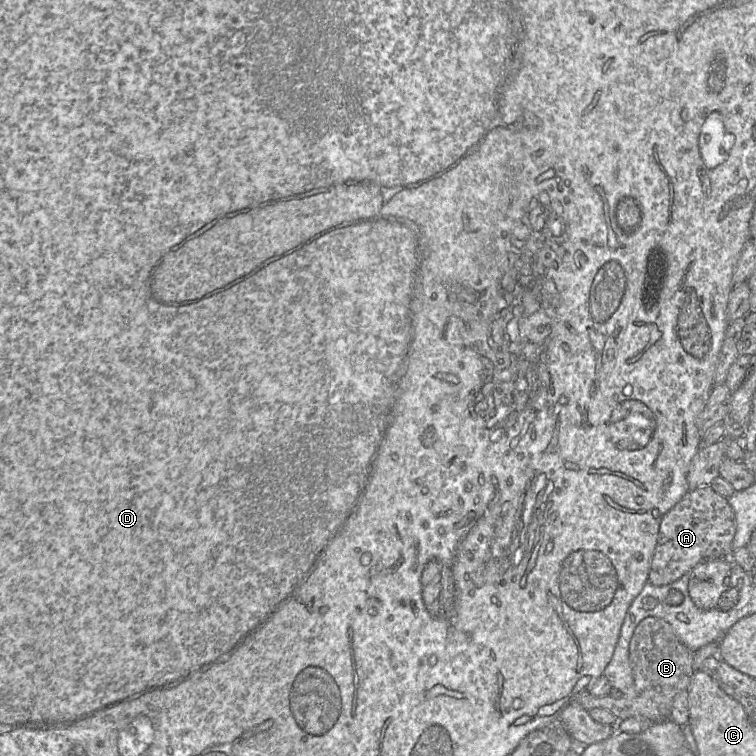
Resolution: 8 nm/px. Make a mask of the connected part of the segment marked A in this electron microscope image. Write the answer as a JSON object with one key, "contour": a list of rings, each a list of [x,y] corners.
{"contour":[[[710,485],[690,490],[662,519],[648,581],[655,586],[668,585],[705,560],[730,559],[735,532],[735,516],[727,498],[715,492]]]}

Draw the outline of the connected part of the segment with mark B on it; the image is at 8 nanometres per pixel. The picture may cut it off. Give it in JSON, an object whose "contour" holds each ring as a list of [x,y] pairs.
{"contour":[[[646,617],[635,628],[629,644],[629,660],[634,678],[631,690],[616,699],[611,695],[596,697],[590,693],[584,693],[574,700],[588,712],[593,708],[603,708],[613,713],[619,721],[633,717],[646,722],[656,722],[670,718],[670,712],[675,696],[688,690],[691,678],[694,674],[694,653],[689,649],[676,634],[673,627],[664,619],[659,617]]]}

